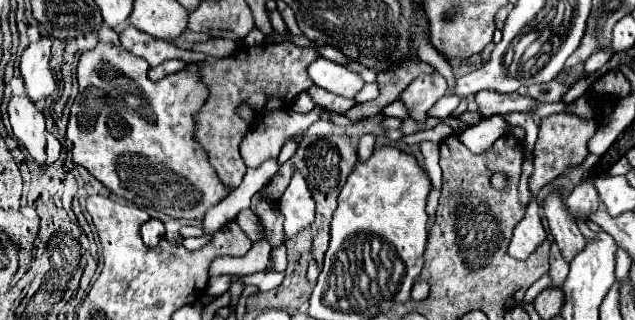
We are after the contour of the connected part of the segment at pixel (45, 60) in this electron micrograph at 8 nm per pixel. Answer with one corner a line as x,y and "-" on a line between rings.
41,37
37,43
29,43
29,47
21,55
19,69
25,79
27,97
33,103
49,97
55,91
55,77
49,69
49,57
51,57
49,37

